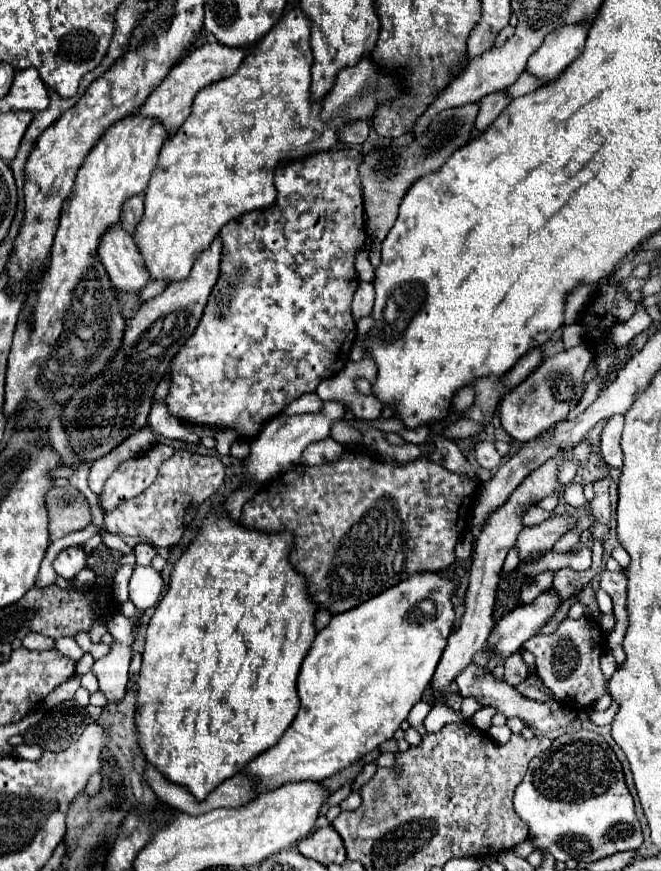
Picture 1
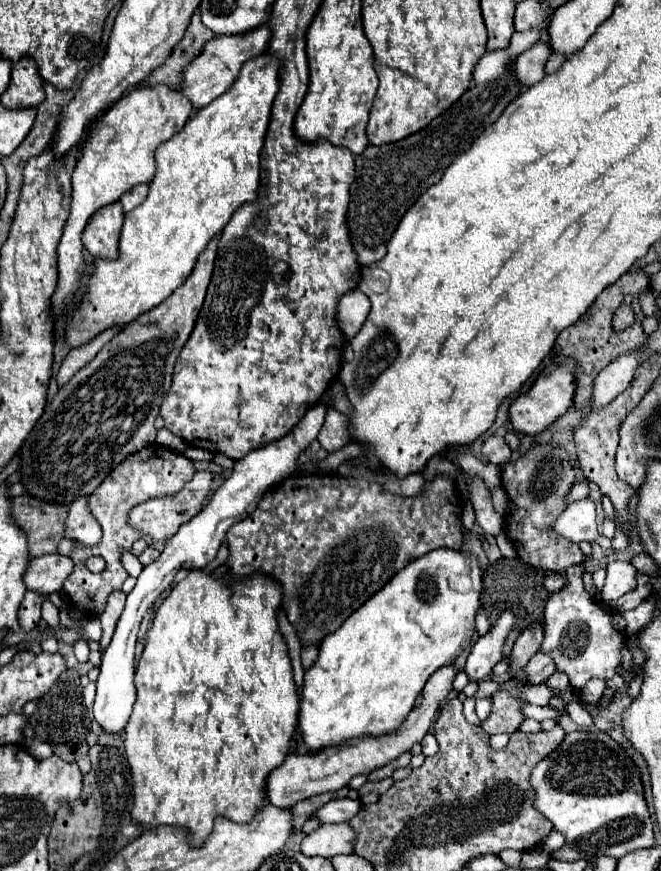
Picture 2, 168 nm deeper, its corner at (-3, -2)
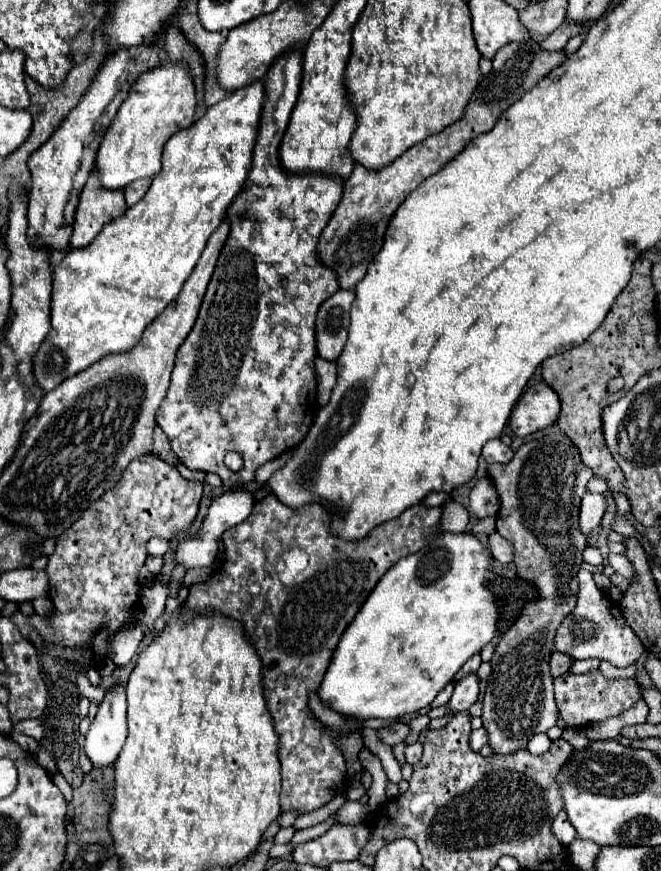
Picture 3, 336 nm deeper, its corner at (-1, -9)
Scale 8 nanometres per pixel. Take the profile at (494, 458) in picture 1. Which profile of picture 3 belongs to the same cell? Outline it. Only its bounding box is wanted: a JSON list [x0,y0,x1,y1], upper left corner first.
[482,438,514,464]

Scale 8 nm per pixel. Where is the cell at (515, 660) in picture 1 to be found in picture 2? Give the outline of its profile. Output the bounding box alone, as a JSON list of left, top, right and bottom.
[526,651,556,685]

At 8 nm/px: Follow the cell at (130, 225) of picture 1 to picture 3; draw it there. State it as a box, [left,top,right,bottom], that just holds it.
[124,180,150,206]

